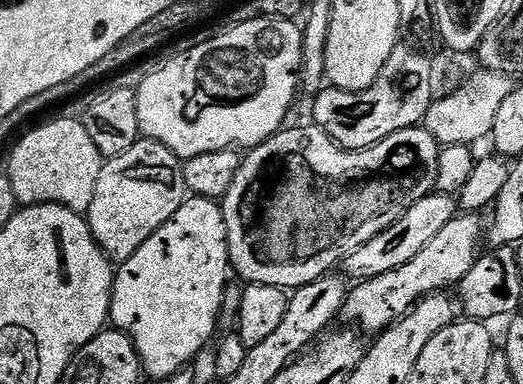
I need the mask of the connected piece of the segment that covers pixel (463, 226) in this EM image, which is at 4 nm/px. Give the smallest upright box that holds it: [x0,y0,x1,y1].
[343,213,486,333]

